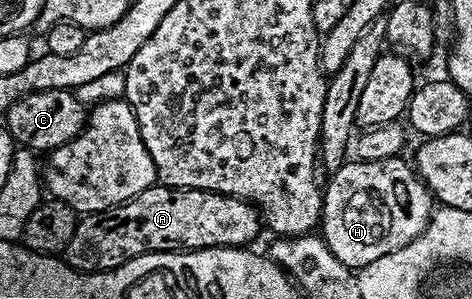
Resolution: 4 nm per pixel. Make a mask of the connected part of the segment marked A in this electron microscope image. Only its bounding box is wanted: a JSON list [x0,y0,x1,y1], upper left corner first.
[65,186,261,272]

